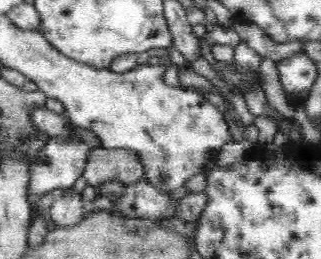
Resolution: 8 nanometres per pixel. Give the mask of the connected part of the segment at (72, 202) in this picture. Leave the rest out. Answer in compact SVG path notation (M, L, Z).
M77 189L63 190L64 194L57 198L48 209L48 218L51 218L58 229L75 227L86 216L83 212L82 193Z

